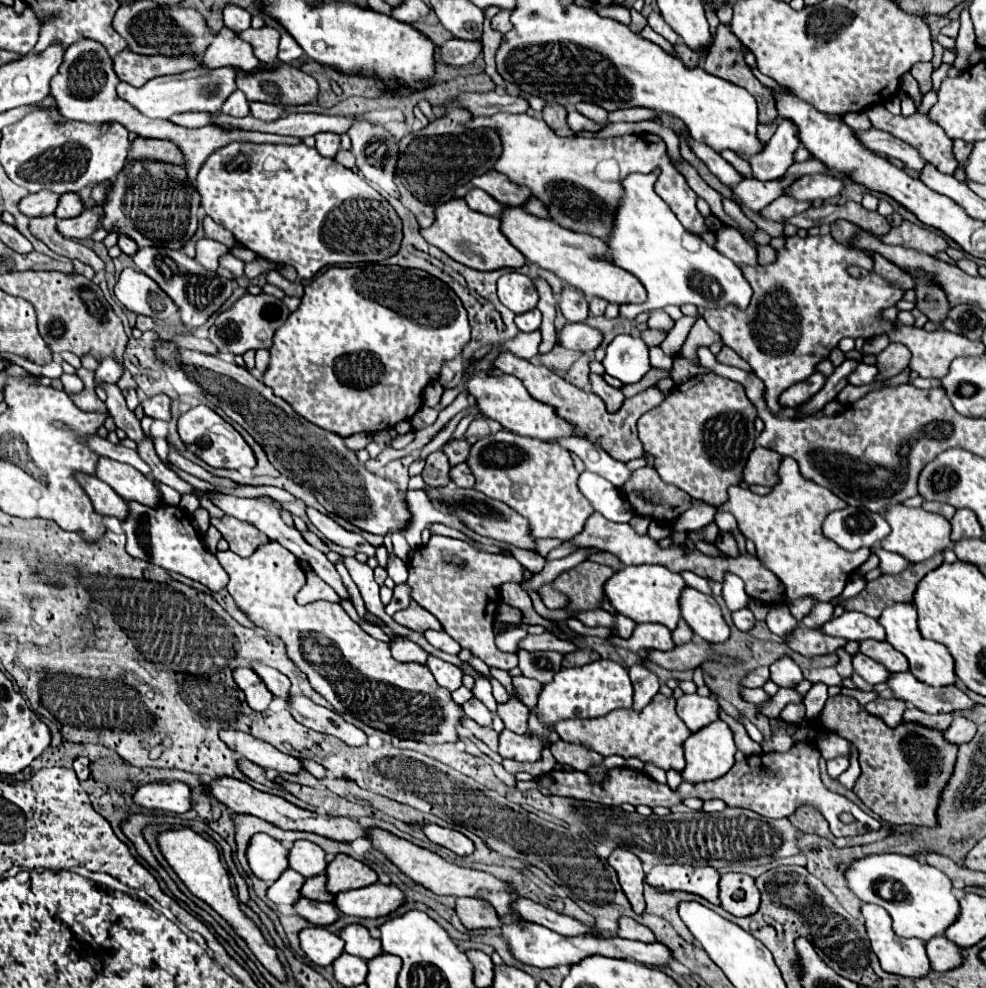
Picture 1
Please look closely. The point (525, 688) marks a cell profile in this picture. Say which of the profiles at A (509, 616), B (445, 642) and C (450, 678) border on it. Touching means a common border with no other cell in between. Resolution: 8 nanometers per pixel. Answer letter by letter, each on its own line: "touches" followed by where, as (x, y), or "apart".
A: apart
B: apart
C: apart

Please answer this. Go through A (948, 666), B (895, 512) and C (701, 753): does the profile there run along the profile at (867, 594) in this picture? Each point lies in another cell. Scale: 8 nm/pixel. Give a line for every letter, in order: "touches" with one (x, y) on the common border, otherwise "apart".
A: touches (894, 603)
B: touches (927, 558)
C: apart

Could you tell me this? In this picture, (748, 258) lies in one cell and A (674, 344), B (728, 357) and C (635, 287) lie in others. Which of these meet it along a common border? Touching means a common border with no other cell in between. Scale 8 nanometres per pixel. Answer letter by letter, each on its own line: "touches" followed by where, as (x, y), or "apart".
A: apart
B: apart
C: apart

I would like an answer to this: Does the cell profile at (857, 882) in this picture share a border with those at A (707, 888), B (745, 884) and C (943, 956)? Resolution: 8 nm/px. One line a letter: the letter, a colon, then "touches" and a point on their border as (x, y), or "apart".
A: apart
B: apart
C: touches (935, 937)

